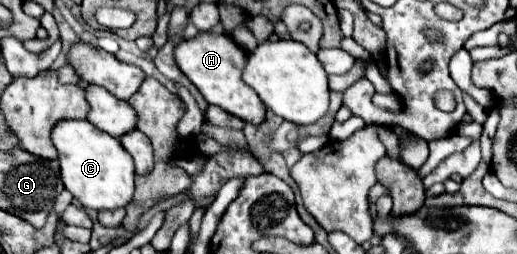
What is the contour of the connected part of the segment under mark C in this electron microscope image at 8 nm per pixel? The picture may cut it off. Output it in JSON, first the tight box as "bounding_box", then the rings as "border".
{"bounding_box":[51,119,133,209],"border":[[[63,119],[55,123],[51,131],[51,143],[59,151],[57,161],[65,189],[79,199],[85,209],[117,209],[125,207],[133,199],[133,159],[115,137],[103,133],[87,119]]]}

